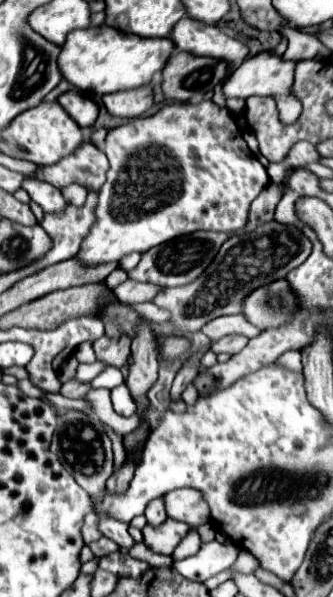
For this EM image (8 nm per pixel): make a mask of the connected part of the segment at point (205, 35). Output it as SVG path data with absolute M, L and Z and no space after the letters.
M188 16L180 18L180 22L176 22L170 38L172 38L176 50L192 50L192 54L224 58L224 62L228 62L230 67L228 74L222 82L214 87L212 98L219 106L226 107L226 98L222 93L223 83L246 60L248 48L242 42L222 34L216 26L192 20Z

